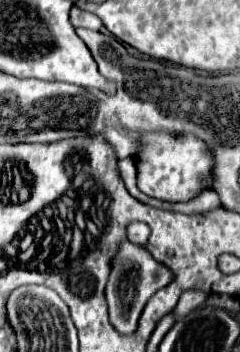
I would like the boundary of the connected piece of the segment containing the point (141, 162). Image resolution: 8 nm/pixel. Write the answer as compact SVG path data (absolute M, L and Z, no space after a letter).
M149 132L143 136L143 148L137 154L137 186L147 196L167 202L187 202L207 188L213 180L213 158L207 146L195 136L175 138Z

